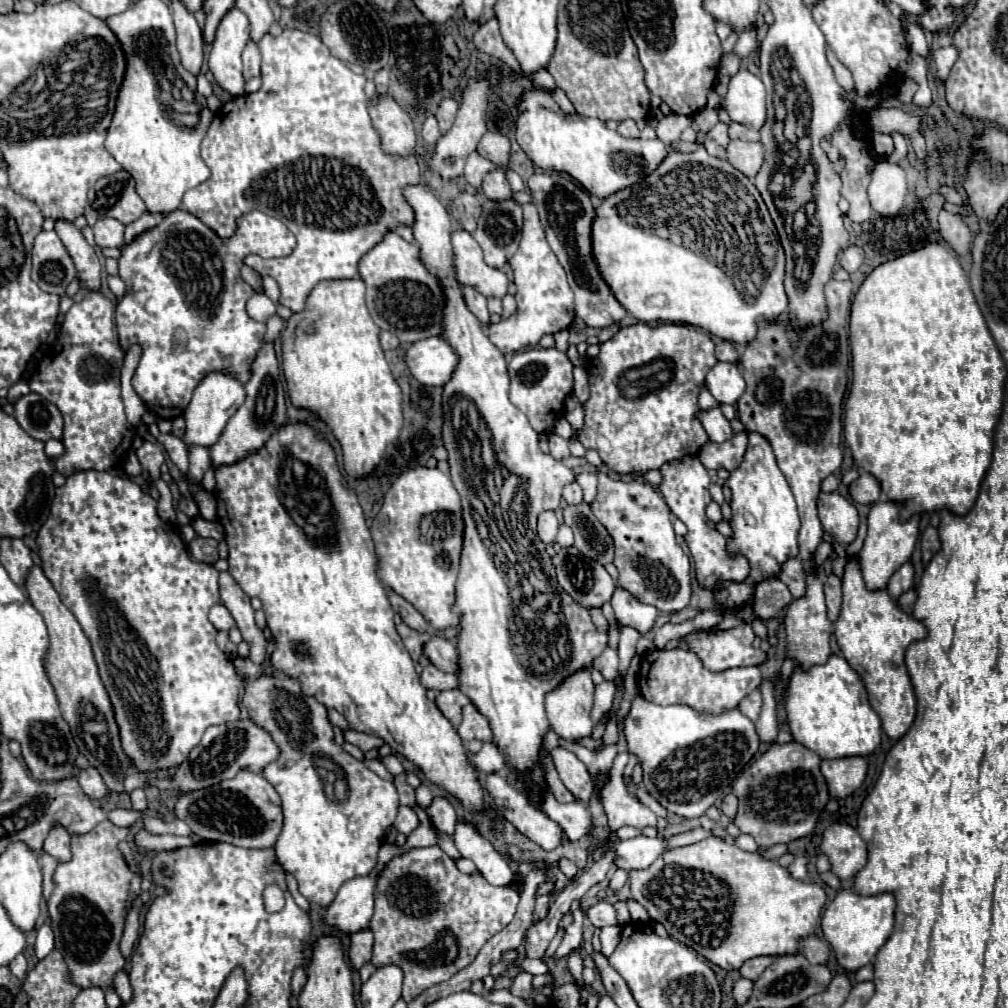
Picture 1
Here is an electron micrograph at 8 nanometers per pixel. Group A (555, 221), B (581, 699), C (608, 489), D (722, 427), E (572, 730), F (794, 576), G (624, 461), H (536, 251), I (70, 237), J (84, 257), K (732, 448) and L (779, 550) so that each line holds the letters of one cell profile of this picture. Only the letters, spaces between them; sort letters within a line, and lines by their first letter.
A
B E
C
D
F
G
H
I J
K
L

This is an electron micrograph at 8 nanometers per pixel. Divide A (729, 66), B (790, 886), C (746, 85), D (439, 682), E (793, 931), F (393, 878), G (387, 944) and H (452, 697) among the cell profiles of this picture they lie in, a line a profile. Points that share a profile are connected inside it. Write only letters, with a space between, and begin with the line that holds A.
A
B E
C
D
F G
H

